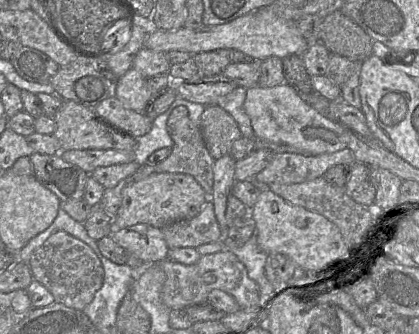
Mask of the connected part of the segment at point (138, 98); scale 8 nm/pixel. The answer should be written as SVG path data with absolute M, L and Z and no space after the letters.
M134 68L129 69L119 78L114 96L126 107L137 112L145 112L152 97L148 89L148 78Z

